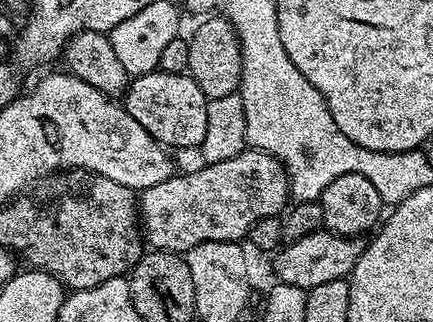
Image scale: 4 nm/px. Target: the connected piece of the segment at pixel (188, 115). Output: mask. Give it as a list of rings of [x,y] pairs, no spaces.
[[[159,69],[135,76],[122,96],[122,106],[154,137],[169,149],[175,147],[199,148],[206,136],[208,98],[198,89],[191,75],[166,73]]]

